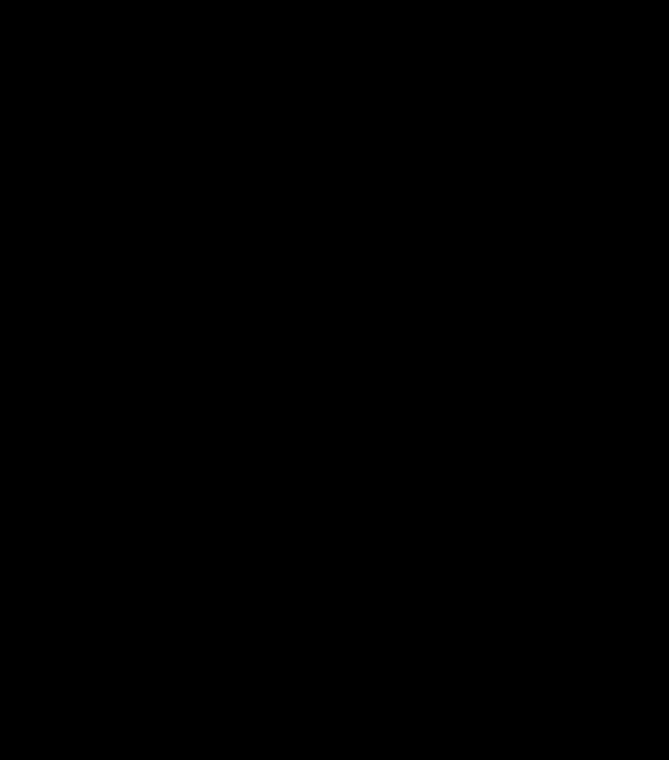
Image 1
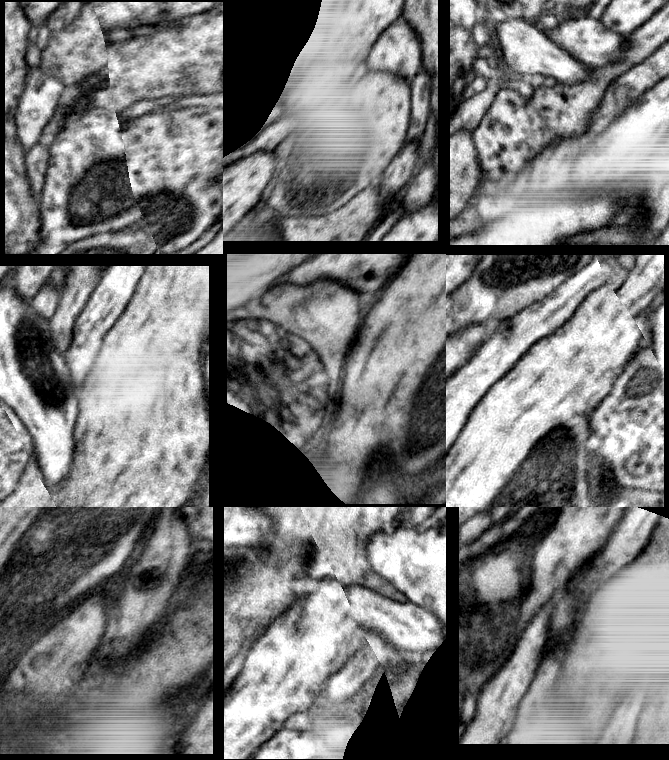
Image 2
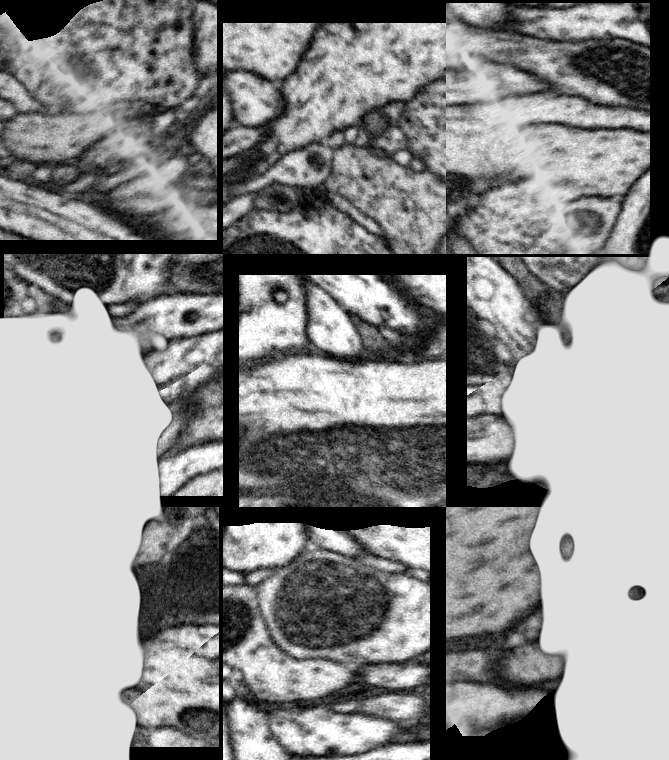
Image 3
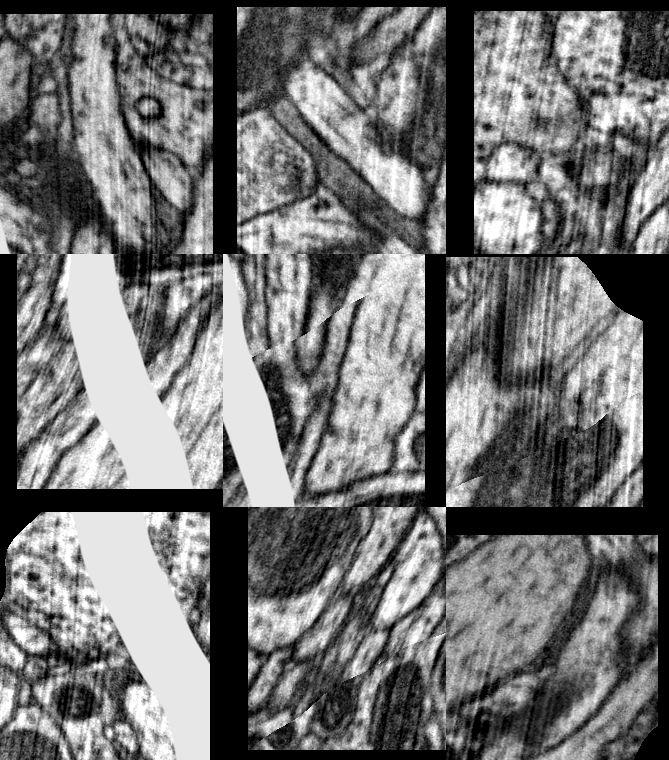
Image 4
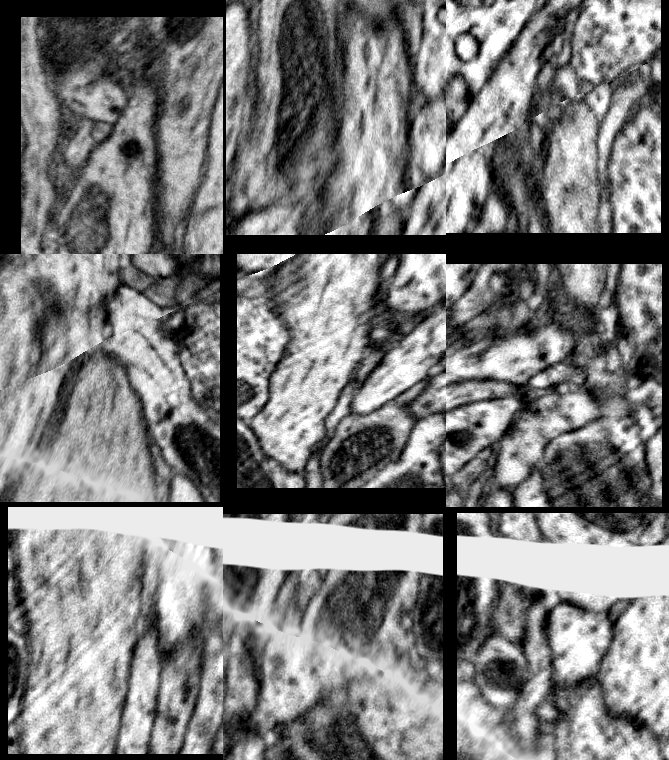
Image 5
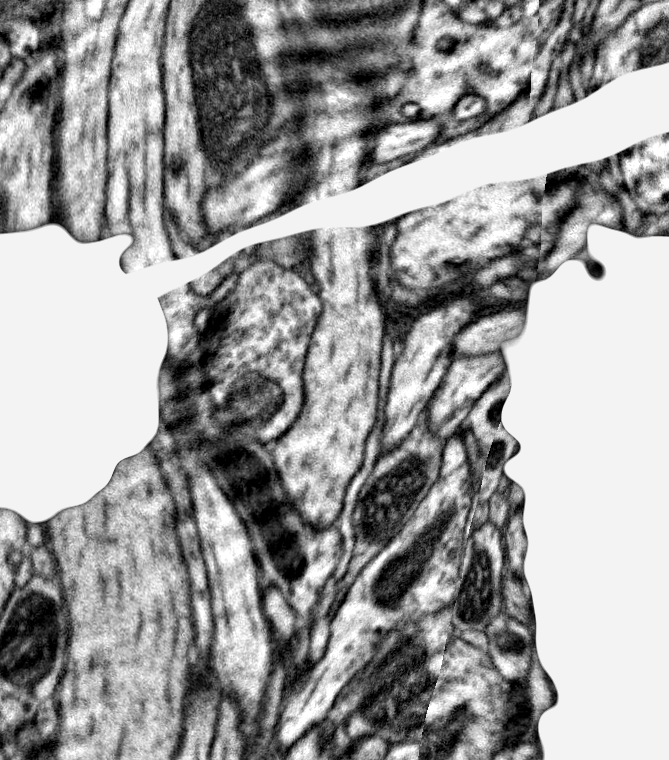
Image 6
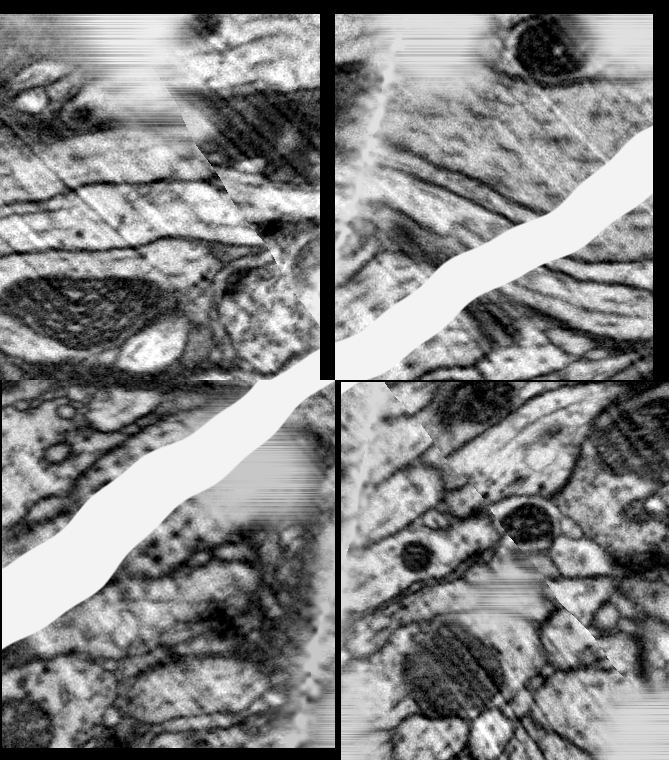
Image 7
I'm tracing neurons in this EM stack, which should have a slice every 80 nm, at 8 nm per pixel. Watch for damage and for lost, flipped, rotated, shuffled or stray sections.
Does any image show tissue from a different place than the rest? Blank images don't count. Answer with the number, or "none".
none

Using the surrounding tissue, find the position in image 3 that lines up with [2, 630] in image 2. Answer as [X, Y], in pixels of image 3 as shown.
[294, 466]

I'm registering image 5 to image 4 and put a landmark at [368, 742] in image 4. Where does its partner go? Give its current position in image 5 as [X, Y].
[384, 626]

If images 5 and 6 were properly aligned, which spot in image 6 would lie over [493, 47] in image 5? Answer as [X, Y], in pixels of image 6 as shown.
[512, 69]

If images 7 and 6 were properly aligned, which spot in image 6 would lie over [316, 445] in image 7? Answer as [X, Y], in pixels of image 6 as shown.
[389, 317]

